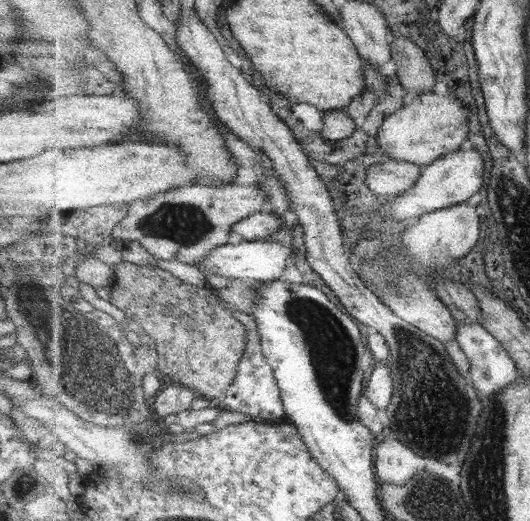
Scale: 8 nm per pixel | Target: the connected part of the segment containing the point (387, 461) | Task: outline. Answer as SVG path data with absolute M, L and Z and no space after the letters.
M391 434L380 440L374 458L380 483L402 485L424 470L424 457Z

